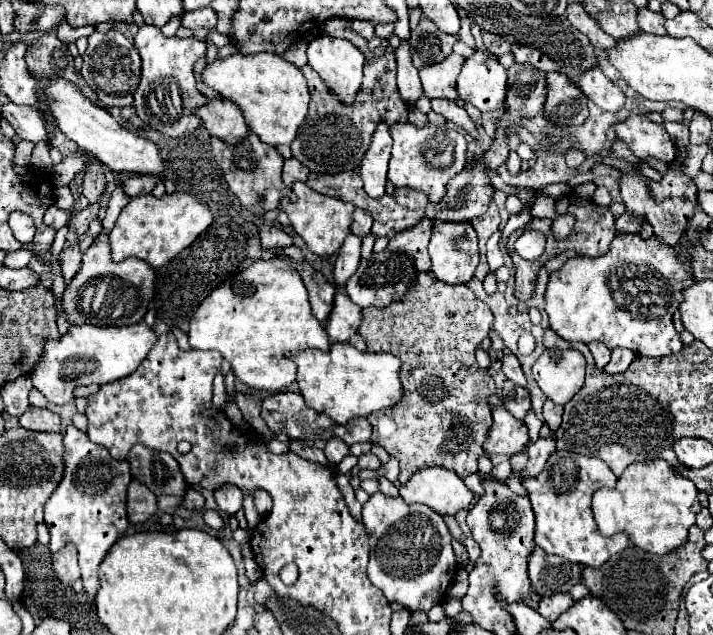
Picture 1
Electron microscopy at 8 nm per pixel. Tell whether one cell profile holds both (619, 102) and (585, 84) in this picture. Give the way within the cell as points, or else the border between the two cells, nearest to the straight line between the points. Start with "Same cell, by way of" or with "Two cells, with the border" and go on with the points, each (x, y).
Same cell, by way of (609, 93)

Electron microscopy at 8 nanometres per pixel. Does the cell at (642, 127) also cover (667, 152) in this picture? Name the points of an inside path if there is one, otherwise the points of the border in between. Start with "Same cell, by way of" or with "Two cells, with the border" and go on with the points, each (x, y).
Same cell, by way of (653, 132)

